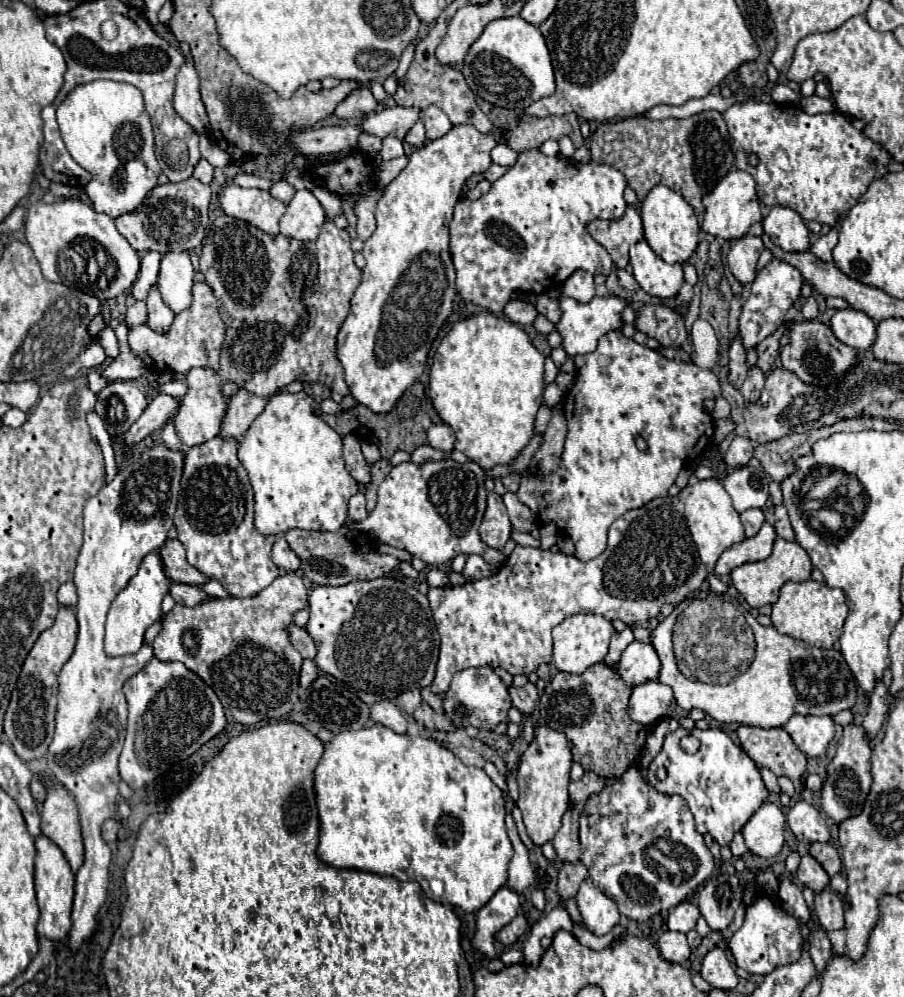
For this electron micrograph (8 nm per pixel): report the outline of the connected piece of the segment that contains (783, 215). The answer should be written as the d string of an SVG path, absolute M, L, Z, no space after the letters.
M773 207L763 217L763 231L783 251L807 251L811 245L805 221L791 207Z

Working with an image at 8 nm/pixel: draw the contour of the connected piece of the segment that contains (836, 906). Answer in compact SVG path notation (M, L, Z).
M823 889L815 895L815 915L825 931L835 931L843 927L843 901L841 897L831 891Z

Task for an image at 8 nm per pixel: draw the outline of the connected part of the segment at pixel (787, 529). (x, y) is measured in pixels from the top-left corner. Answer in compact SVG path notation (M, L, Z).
M781 505L781 507L775 507L775 531L781 539L785 541L795 541L795 533L793 533L793 527L789 523L789 515L787 515L787 509Z

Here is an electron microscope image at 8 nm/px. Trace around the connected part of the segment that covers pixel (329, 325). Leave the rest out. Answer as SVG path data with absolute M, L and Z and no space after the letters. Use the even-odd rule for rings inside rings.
M219 215L203 239L199 267L205 283L209 283L211 291L217 295L219 315L227 325L227 337L221 347L221 363L217 371L213 371L213 367L197 367L185 375L189 389L175 415L175 431L185 447L201 445L219 435L221 421L229 407L229 397L223 395L223 385L229 381L253 391L253 395L265 395L265 399L271 399L279 389L293 381L321 383L341 397L351 393L345 383L341 361L337 359L337 333L341 323L349 317L353 293L361 283L361 271L353 263L351 237L345 229L339 229L331 219L325 219L319 237L301 243L281 233L269 235L255 225Z

